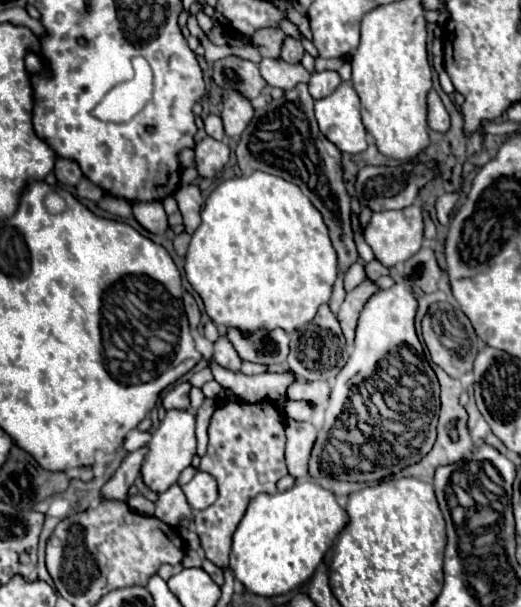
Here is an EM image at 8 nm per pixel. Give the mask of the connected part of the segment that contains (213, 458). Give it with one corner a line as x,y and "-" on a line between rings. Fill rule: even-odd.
230,400
230,404
218,406
212,414
208,428
208,452
202,456
200,470
216,478
220,496
218,500
202,510
194,512
194,528
200,536
200,544
206,552
206,558
216,566
228,566
230,554
230,536
246,512
246,504
256,498
260,492
274,494
276,482
286,476
284,462
284,416
274,402
248,404
242,400

